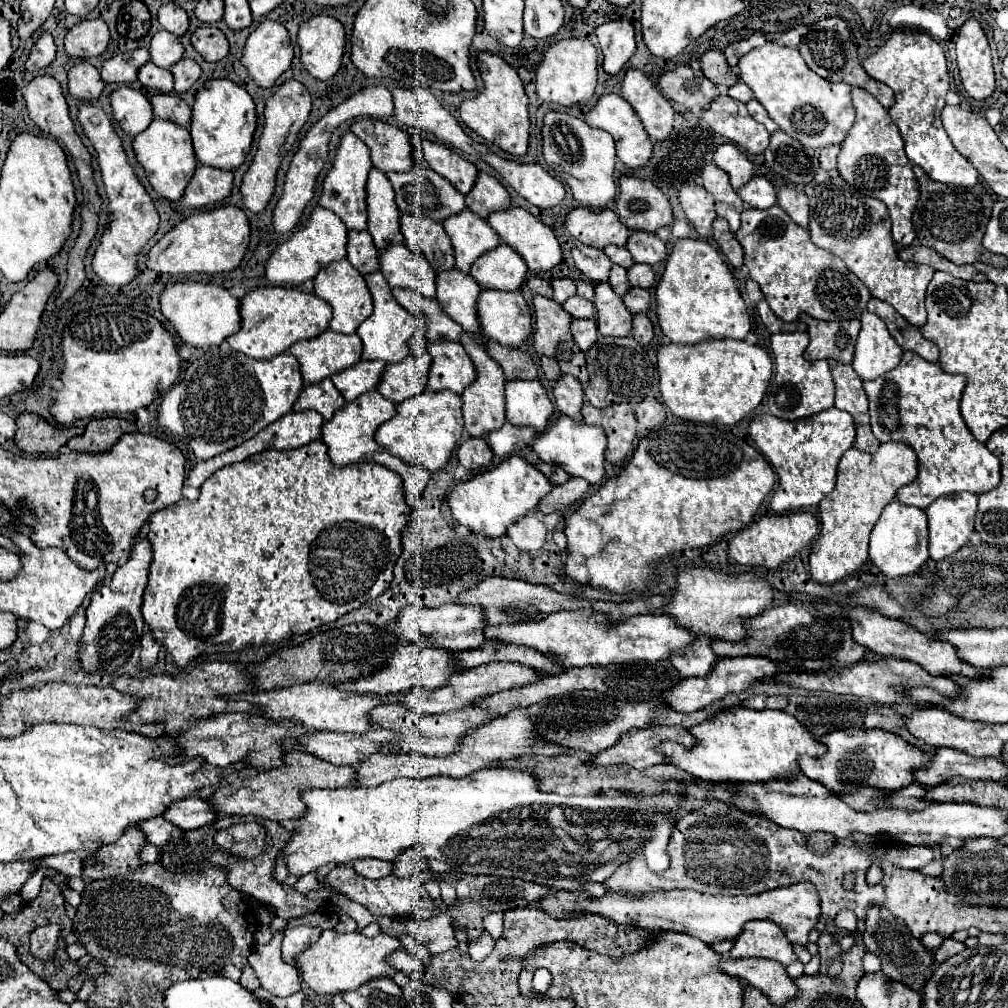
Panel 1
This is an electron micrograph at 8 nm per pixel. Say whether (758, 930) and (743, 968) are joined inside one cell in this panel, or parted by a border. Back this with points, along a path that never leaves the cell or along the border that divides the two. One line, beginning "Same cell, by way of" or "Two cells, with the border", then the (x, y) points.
Two cells, with the border (727, 957), (731, 959), (765, 958), (774, 960), (774, 962), (779, 962), (782, 966), (785, 966), (786, 968)

